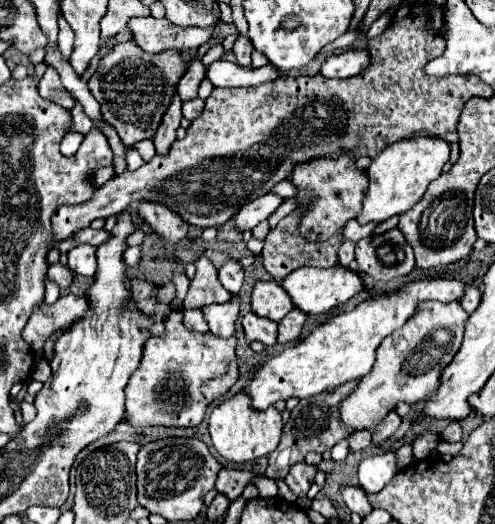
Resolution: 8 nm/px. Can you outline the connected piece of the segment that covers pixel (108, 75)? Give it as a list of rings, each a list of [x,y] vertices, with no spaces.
[[[131,40],[113,46],[111,52],[101,58],[99,68],[89,78],[87,86],[101,104],[103,120],[113,124],[123,146],[133,146],[135,142],[155,136],[163,114],[177,92],[177,82],[187,72],[187,66],[189,62],[185,62],[177,50],[149,54],[137,48]]]

